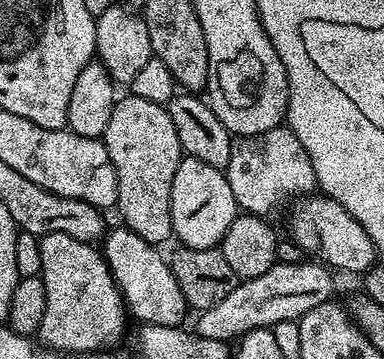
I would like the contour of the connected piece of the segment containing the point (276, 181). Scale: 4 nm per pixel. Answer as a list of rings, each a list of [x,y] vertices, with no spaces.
[[[289,126],[264,130],[264,134],[237,137],[232,143],[232,154],[224,171],[228,186],[232,186],[232,198],[236,198],[239,209],[263,218],[276,211],[286,196],[302,198],[318,188],[312,158],[308,158],[308,150],[304,150],[300,138],[292,134]]]

